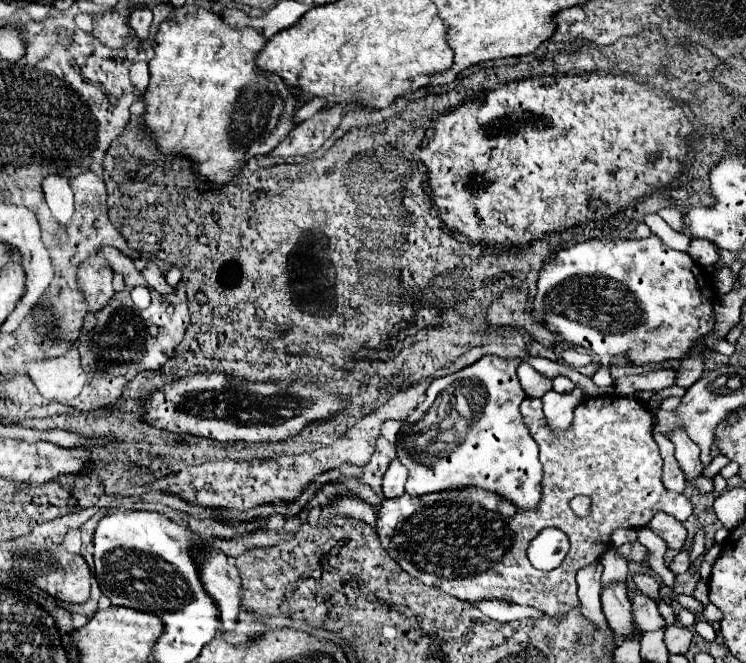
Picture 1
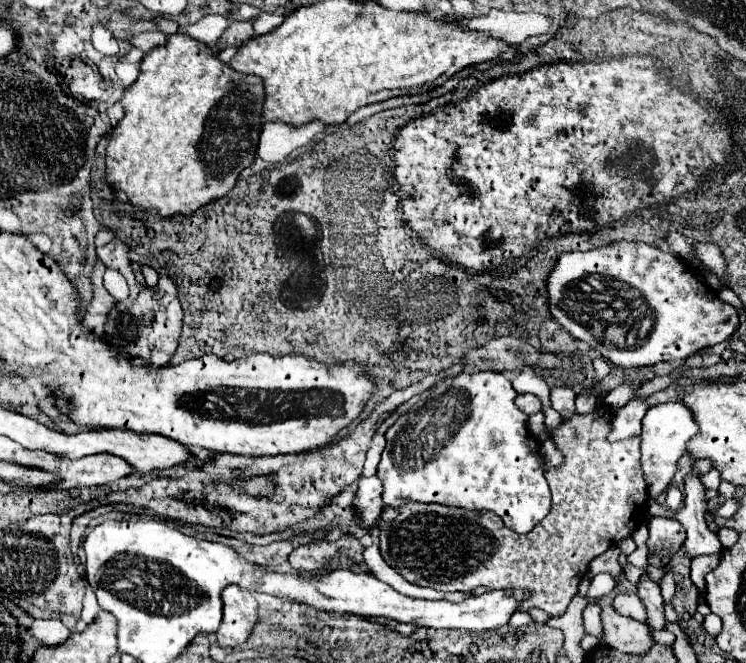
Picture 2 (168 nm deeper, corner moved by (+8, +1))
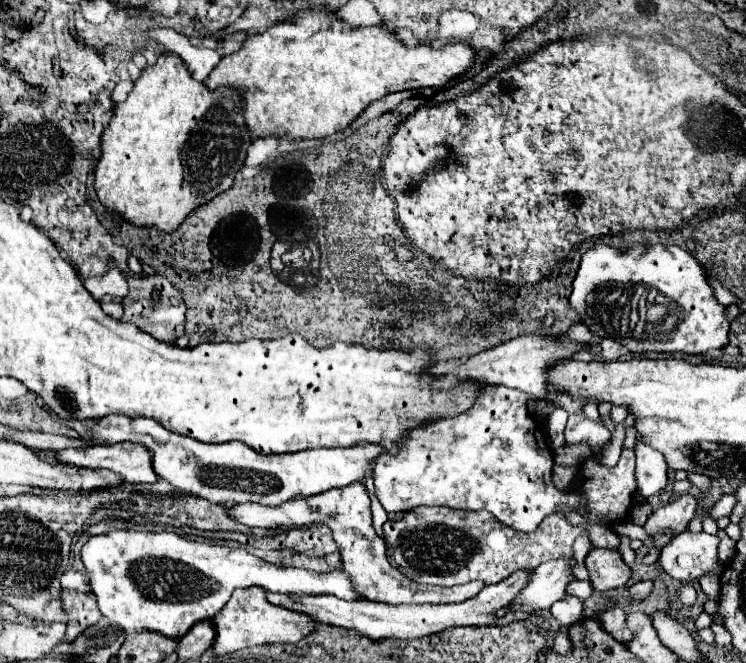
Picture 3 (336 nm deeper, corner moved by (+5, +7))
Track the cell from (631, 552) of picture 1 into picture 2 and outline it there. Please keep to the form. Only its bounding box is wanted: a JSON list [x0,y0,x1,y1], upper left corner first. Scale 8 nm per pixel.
[587,547,623,579]

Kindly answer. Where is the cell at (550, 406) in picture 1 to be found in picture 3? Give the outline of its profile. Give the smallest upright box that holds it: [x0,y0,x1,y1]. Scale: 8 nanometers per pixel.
[546,409,568,449]

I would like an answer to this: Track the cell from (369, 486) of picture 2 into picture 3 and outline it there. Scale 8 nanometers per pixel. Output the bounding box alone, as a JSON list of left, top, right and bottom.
[228,483,484,605]

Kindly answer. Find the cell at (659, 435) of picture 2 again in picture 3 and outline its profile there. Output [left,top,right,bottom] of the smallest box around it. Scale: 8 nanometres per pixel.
[634,441,668,499]

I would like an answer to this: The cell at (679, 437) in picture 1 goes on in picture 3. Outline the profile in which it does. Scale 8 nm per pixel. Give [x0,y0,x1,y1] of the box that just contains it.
[660,533,724,583]

